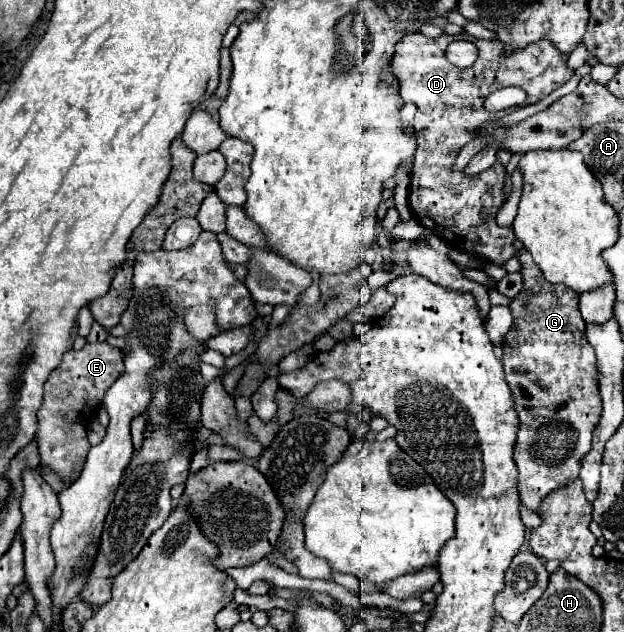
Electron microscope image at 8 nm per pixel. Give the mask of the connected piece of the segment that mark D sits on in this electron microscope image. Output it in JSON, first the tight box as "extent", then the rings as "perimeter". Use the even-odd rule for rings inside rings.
{"extent":[392,32,574,264],"perimeter":[[[414,32],[414,34],[406,34],[396,44],[396,52],[392,58],[392,72],[398,80],[402,100],[414,102],[418,106],[418,112],[414,118],[418,148],[414,154],[414,168],[410,176],[410,198],[408,198],[416,220],[420,222],[422,228],[440,234],[448,244],[456,246],[458,250],[472,252],[494,264],[504,264],[506,260],[514,256],[518,248],[522,248],[522,242],[516,240],[512,228],[500,228],[494,222],[498,208],[504,204],[504,192],[502,192],[504,174],[506,174],[504,166],[492,166],[490,170],[468,178],[462,172],[452,172],[452,164],[458,152],[462,150],[462,146],[470,142],[474,132],[478,132],[486,124],[486,120],[497,120],[516,109],[510,108],[496,113],[486,111],[484,100],[488,94],[504,86],[518,86],[526,90],[528,94],[526,104],[534,104],[542,100],[546,94],[550,94],[552,90],[560,88],[564,82],[568,82],[574,72],[566,68],[566,60],[562,60],[562,56],[558,56],[558,52],[554,52],[554,48],[546,44],[546,40],[542,40],[542,44],[530,44],[530,48],[524,48],[522,52],[516,52],[514,56],[506,56],[506,60],[498,60],[498,56],[502,56],[502,44],[496,44],[496,40],[480,40],[470,34],[456,34],[456,36],[442,34],[438,38],[428,38],[420,32]],[[454,40],[470,40],[478,46],[478,52],[480,52],[478,60],[470,68],[456,68],[454,64],[446,60],[446,46]]]}

